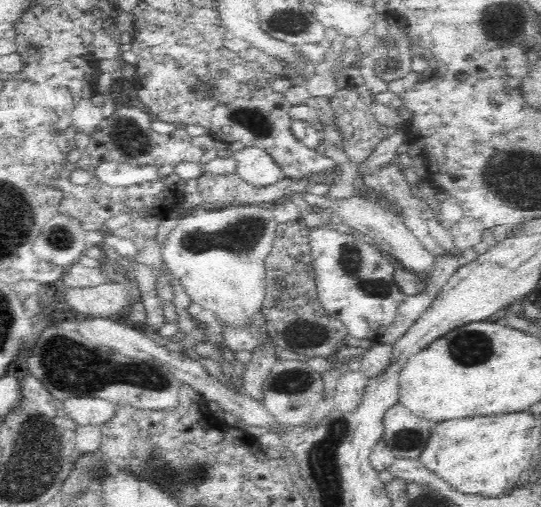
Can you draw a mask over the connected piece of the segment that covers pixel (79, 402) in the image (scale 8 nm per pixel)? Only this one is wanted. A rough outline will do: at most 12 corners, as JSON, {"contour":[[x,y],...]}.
{"contour":[[70,396],[62,410],[77,425],[98,425],[115,404],[94,396]]}

